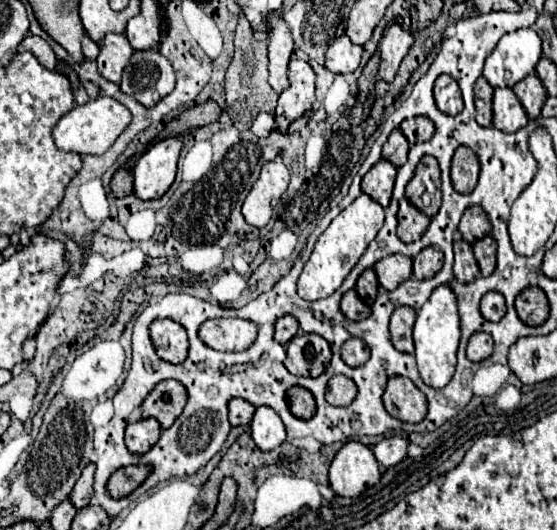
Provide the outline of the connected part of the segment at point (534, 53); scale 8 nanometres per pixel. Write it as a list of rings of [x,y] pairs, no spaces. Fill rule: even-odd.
[[[517,29],[499,39],[485,61],[483,77],[493,87],[513,87],[535,71],[541,59],[541,41],[533,29]]]

